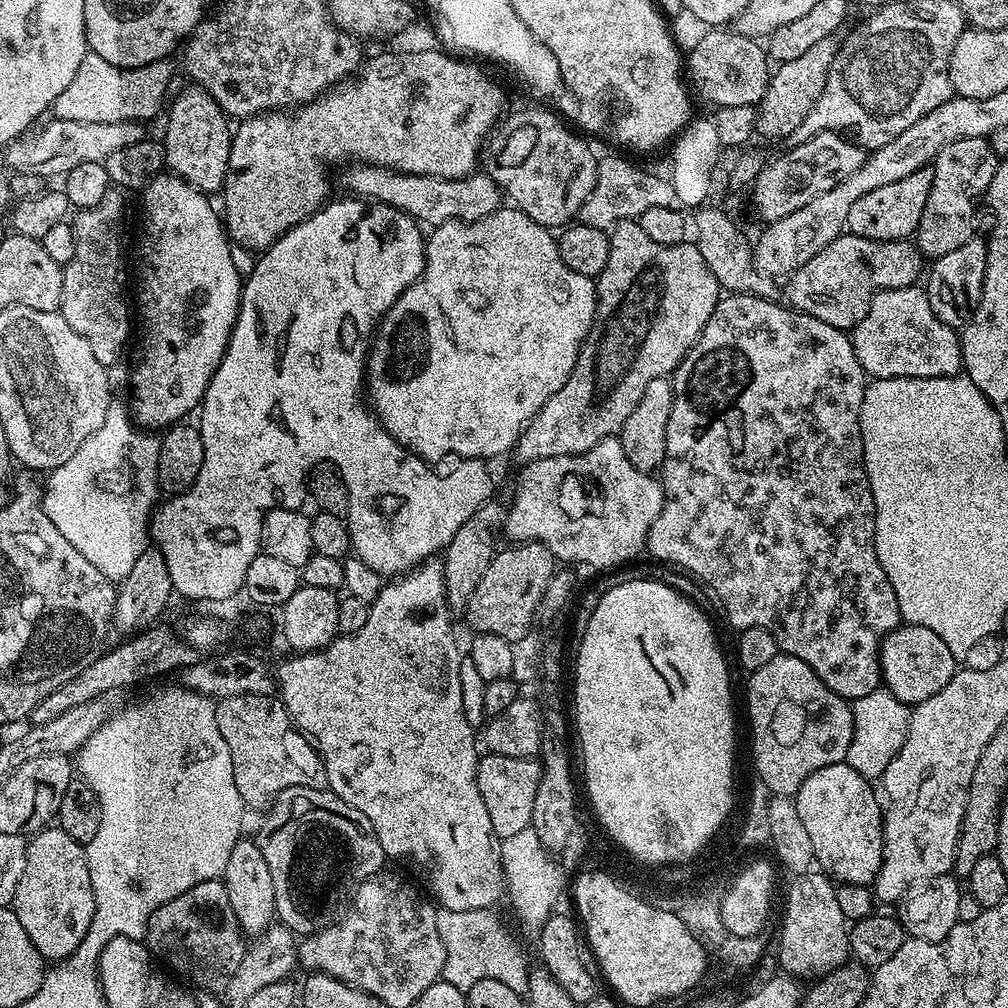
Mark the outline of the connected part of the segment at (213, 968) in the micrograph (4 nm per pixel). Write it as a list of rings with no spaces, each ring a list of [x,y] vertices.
[[[219,879],[204,880],[165,902],[148,919],[146,929],[149,953],[157,961],[165,960],[178,975],[208,992],[223,993],[236,979],[246,955],[244,940],[245,933],[240,931],[228,892]]]

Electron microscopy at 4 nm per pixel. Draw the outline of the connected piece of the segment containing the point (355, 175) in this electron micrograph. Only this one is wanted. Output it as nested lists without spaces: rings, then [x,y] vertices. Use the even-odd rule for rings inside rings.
[[[353,168],[356,169],[349,174],[348,180],[361,192],[361,197],[373,196],[376,199],[373,201],[397,209],[417,221],[425,220],[428,226],[449,222],[471,222],[489,215],[497,207],[497,189],[494,184],[492,189],[491,182],[480,176],[481,174],[473,174],[463,180],[440,180],[436,176],[411,176],[409,172],[393,172],[391,168]]]

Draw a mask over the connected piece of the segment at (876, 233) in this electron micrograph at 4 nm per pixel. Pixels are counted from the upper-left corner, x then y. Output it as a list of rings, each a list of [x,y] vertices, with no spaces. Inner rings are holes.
[[[926,167],[898,182],[890,182],[886,186],[870,190],[870,194],[858,198],[858,202],[854,202],[846,209],[847,231],[854,236],[865,236],[880,241],[911,237],[920,224],[922,210],[926,210],[926,200],[930,198],[931,186],[932,169]]]

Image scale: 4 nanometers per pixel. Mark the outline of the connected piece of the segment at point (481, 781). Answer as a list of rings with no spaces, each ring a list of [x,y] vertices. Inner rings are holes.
[[[484,754],[477,759],[478,794],[482,794],[482,802],[486,802],[493,836],[506,841],[531,825],[540,776],[541,761],[536,758],[527,760],[506,758],[502,754]]]

